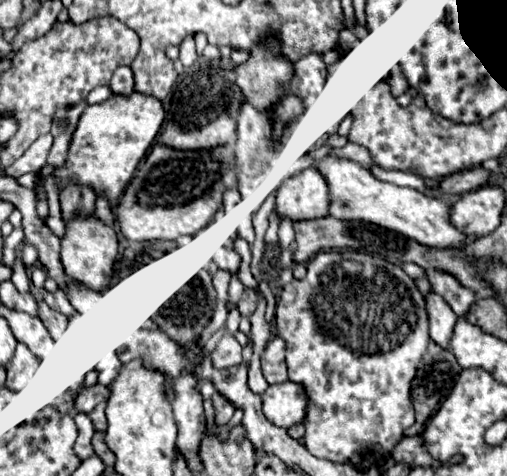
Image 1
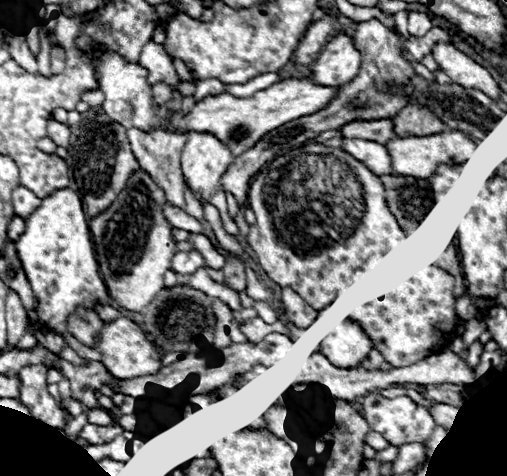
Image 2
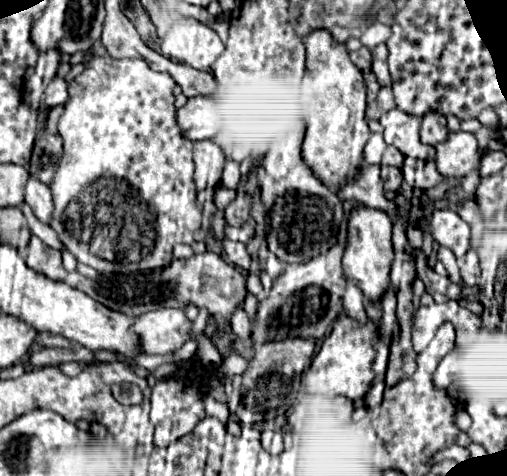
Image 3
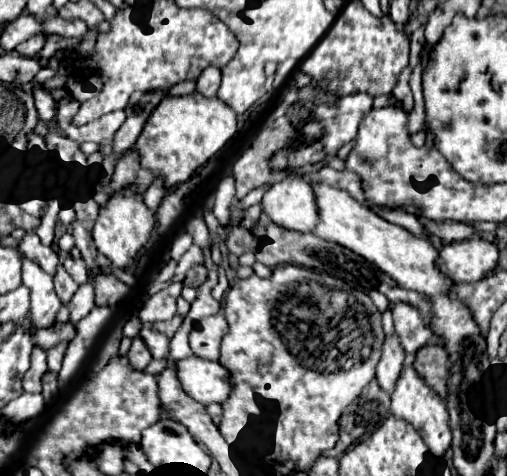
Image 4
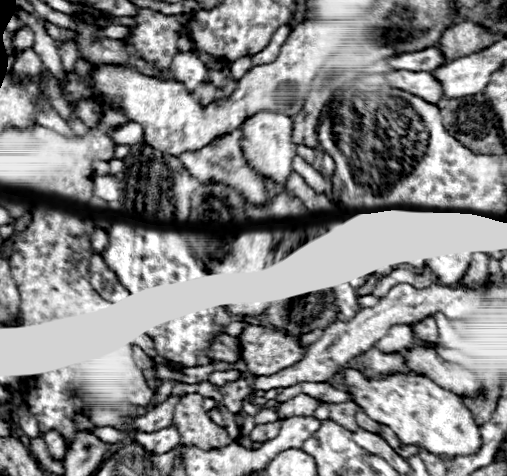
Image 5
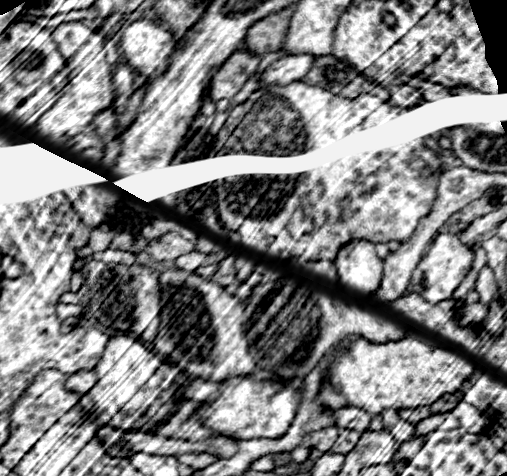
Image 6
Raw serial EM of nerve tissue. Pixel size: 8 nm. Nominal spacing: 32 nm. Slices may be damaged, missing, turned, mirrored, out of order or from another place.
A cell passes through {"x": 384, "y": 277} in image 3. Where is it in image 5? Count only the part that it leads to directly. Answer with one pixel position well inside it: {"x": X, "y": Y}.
{"x": 269, "y": 351}

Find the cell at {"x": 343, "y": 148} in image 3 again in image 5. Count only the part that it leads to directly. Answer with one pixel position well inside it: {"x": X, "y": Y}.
{"x": 419, "y": 411}

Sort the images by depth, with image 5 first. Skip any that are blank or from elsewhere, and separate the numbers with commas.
5, 2, 1, 4, 6, 3

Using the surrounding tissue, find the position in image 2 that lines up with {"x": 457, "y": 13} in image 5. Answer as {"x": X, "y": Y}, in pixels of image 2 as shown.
{"x": 420, "y": 92}

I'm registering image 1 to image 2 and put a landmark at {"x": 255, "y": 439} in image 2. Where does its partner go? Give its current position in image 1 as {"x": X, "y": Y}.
{"x": 156, "y": 408}

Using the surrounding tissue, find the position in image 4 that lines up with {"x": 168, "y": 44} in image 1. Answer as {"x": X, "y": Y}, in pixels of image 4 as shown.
{"x": 267, "y": 60}

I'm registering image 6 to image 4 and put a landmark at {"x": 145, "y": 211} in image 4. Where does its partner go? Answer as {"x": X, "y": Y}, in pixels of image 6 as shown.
{"x": 231, "y": 393}

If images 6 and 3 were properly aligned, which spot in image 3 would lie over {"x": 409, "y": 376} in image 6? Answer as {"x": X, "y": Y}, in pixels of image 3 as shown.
{"x": 334, "y": 94}

